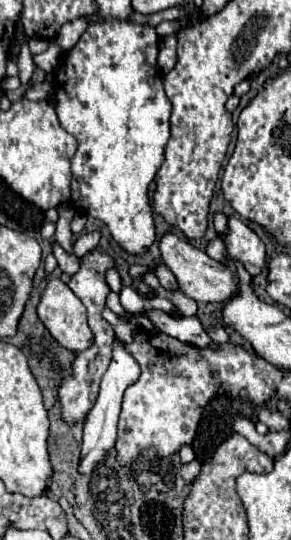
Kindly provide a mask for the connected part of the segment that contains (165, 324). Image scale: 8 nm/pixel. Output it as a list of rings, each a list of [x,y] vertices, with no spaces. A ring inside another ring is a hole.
[[[147,310],[143,314],[151,320],[155,328],[171,338],[177,338],[181,342],[191,342],[199,348],[207,348],[207,346],[217,348],[217,344],[209,338],[209,334],[201,330],[201,324],[197,322],[197,318],[185,318],[184,316],[175,318],[161,310]]]

